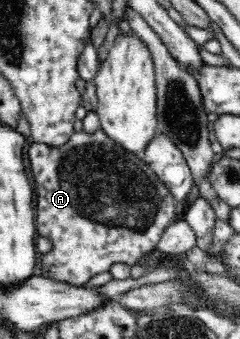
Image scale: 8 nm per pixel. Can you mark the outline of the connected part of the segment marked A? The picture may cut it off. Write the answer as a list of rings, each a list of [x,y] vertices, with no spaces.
[[[102,129],[91,134],[84,130],[74,132],[60,147],[34,142],[28,149],[28,157],[36,184],[36,229],[53,243],[52,251],[38,255],[41,275],[50,280],[80,287],[93,275],[108,271],[114,263],[132,266],[143,253],[157,247],[166,227],[174,222],[176,199],[170,190],[144,158],[127,152]]]

